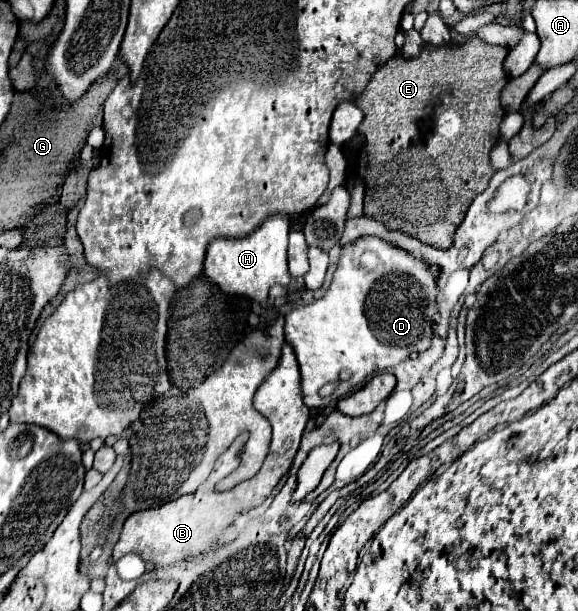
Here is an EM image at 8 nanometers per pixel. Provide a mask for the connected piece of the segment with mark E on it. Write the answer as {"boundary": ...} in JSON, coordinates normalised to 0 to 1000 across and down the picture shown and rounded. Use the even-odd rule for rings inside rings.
{"boundary":[[[815,61],[804,74],[787,77],[735,74],[725,93],[680,93],[652,113],[631,152],[614,165],[631,188],[621,218],[635,224],[635,270],[625,267],[621,273],[621,286],[631,296],[631,352],[666,362],[673,375],[694,375],[697,381],[728,388],[728,394],[742,394],[742,401],[749,401],[749,394],[784,394],[784,368],[749,368],[749,362],[742,362],[742,342],[756,336],[749,316],[756,316],[756,296],[763,296],[763,270],[756,270],[763,257],[756,257],[756,244],[742,237],[742,224],[749,224],[749,185],[756,185],[756,172],[784,172],[784,211],[863,211],[874,191],[863,159],[881,133],[870,116],[874,93],[874,77]]]}

